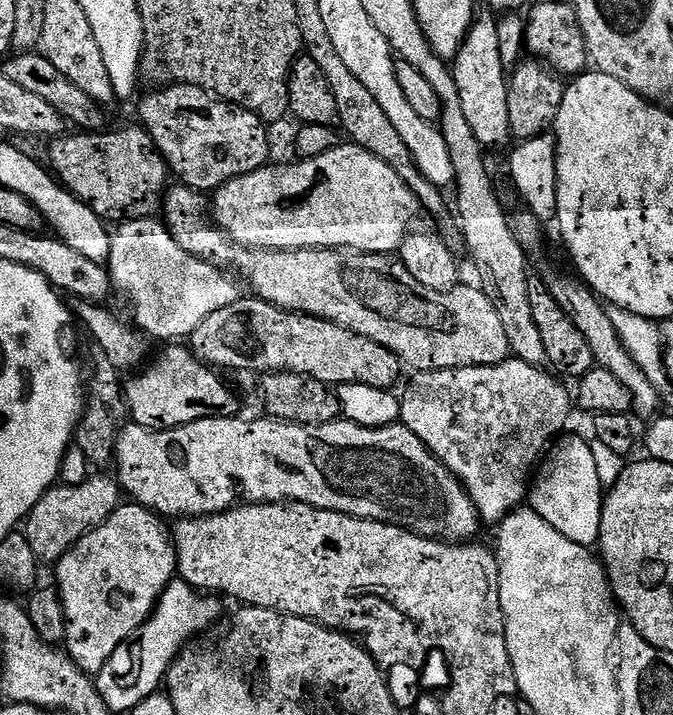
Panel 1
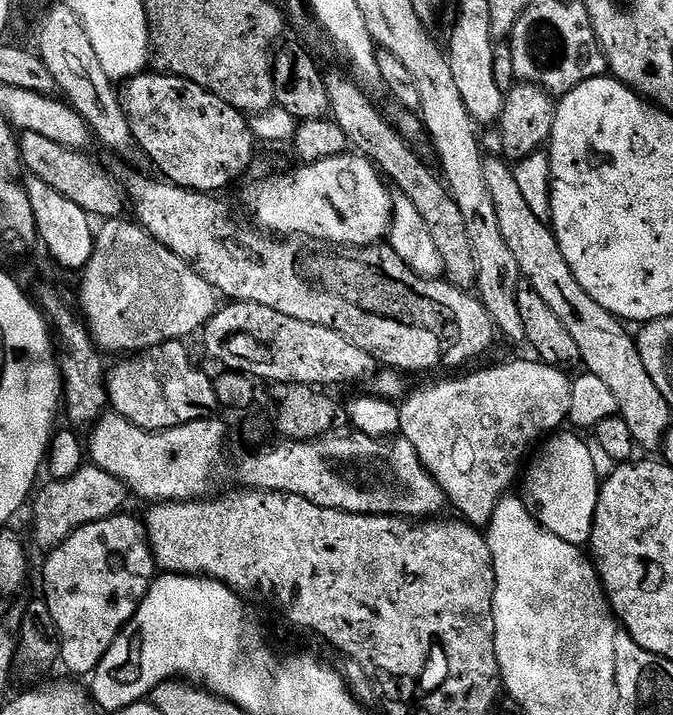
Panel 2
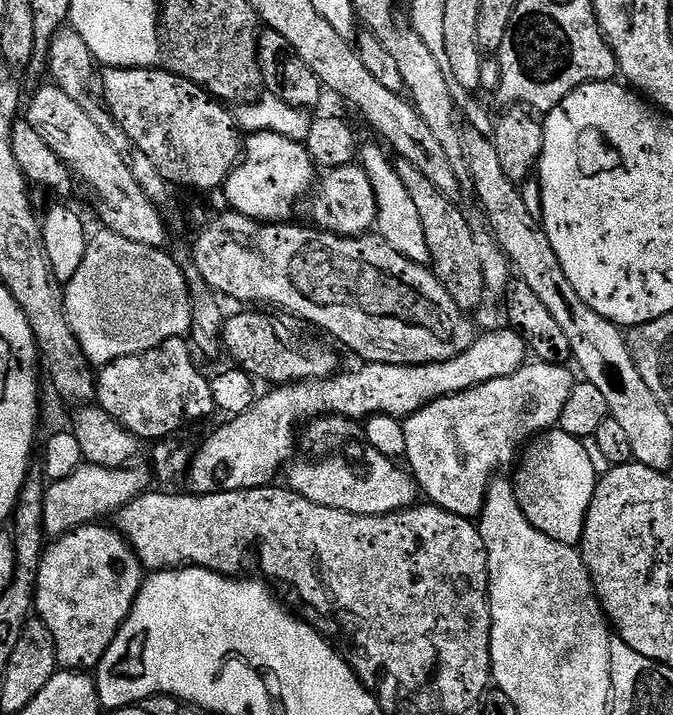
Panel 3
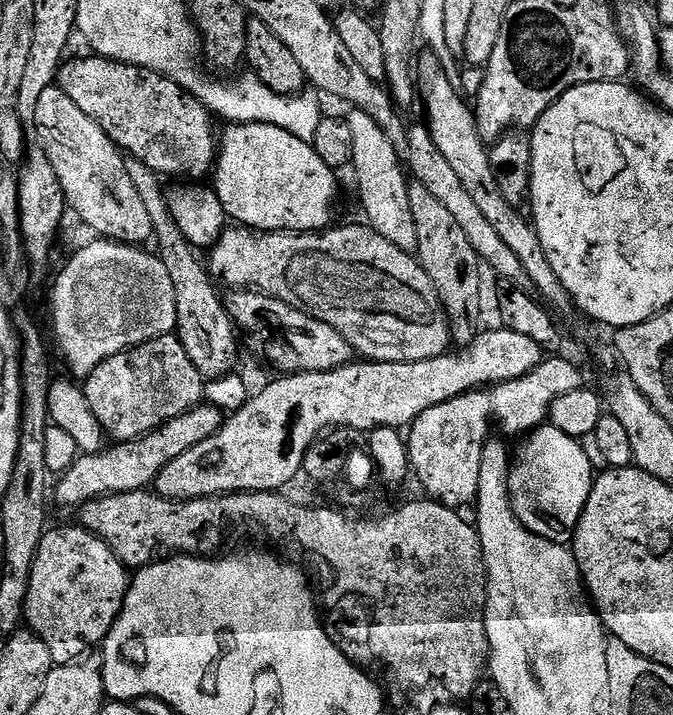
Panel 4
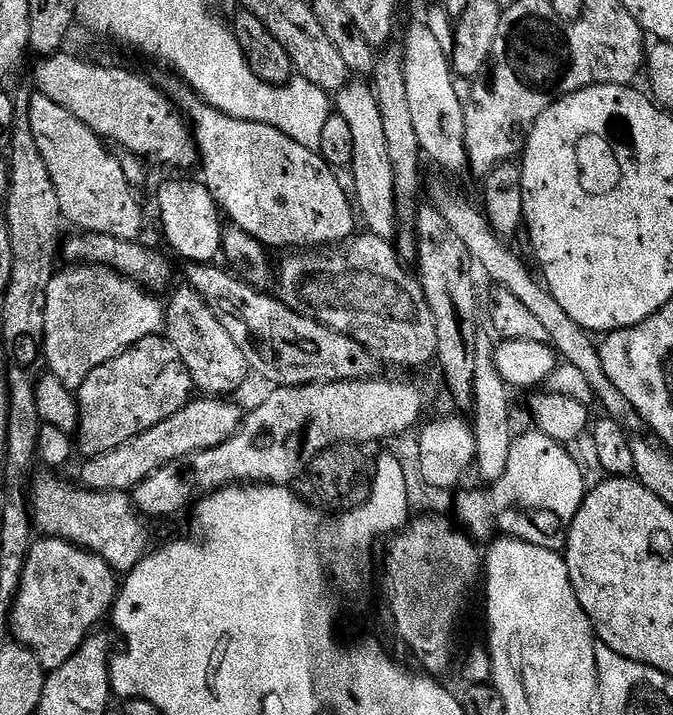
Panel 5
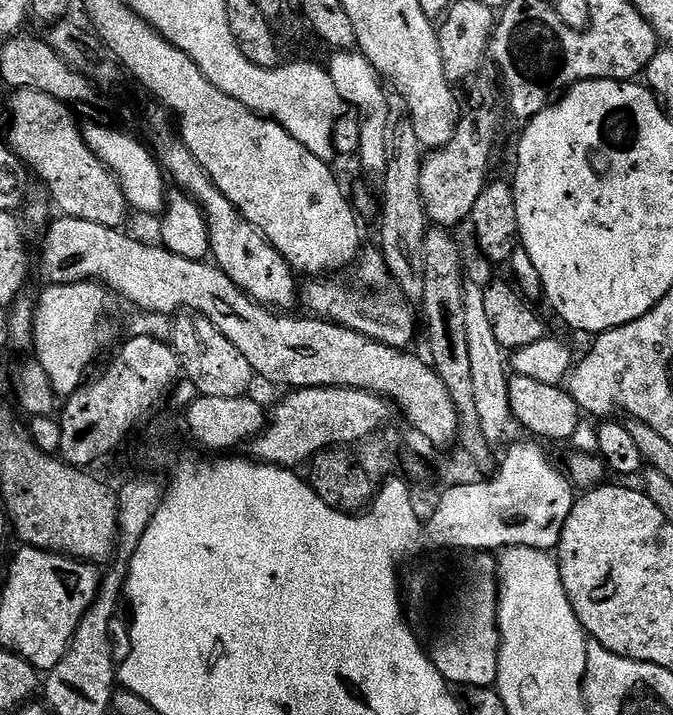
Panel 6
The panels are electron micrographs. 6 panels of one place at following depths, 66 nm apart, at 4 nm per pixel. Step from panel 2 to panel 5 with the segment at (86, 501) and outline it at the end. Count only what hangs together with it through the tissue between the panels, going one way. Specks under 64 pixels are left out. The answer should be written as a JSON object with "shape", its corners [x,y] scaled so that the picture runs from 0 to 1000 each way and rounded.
{"shape":[[[315,552],[281,559],[276,568],[270,568],[270,573],[241,585],[241,590],[217,600],[214,606],[205,606],[202,611],[158,634],[126,642],[119,655],[117,676],[128,683],[141,683],[144,688],[195,690],[223,662],[247,652],[247,646],[259,646],[264,641],[285,638],[290,632],[327,624],[357,600],[364,585],[355,568],[342,561]]]}

